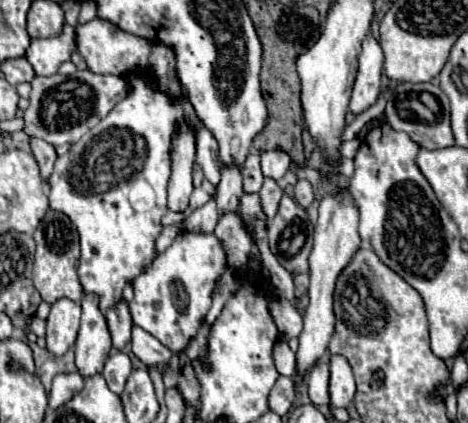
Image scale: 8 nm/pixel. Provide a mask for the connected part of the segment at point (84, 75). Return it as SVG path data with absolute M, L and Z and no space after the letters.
M76 70L72 76L36 76L32 80L30 106L24 112L24 132L32 138L42 138L52 146L74 144L86 130L94 128L120 100L126 98L130 86L122 76L94 74L90 70Z

